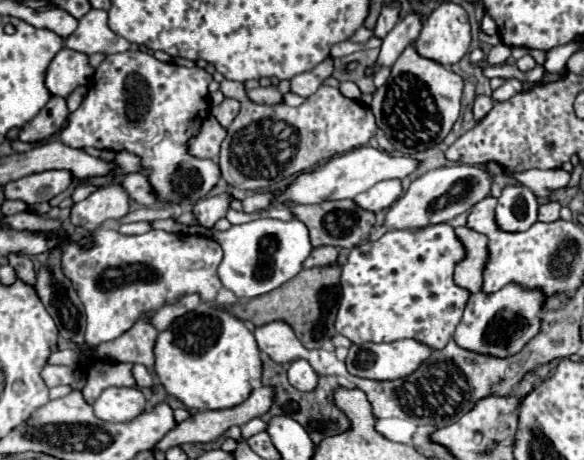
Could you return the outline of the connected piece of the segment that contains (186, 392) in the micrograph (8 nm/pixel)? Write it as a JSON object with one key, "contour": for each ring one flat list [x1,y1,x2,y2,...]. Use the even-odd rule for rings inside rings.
{"contour":[[214,306,204,316,186,314,182,320,174,320,166,332,158,334,154,354,162,386,190,410,234,408,262,378,262,358,254,334,234,314]]}

